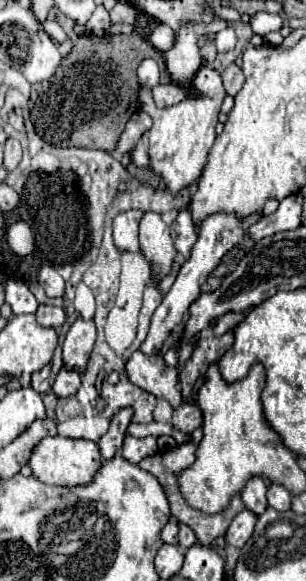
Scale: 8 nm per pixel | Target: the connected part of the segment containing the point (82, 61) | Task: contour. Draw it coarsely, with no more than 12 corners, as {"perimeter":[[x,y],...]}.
{"perimeter":[[131,35],[75,37],[31,121],[53,147],[115,149],[139,109]]}

